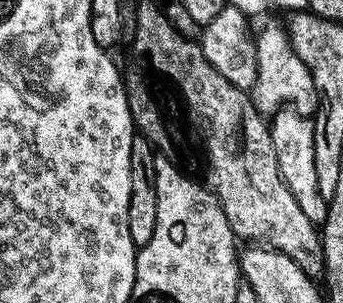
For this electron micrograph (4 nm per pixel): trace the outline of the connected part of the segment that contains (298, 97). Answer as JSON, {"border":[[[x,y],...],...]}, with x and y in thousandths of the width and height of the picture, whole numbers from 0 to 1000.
{"border":[[[776,83],[755,109],[749,99],[741,149],[752,218],[735,290],[735,330],[755,373],[796,380],[837,340],[863,340],[872,373],[913,376],[930,340],[921,274],[898,221],[886,221],[875,182],[863,182],[843,106],[825,86],[819,96],[810,83]]]}

